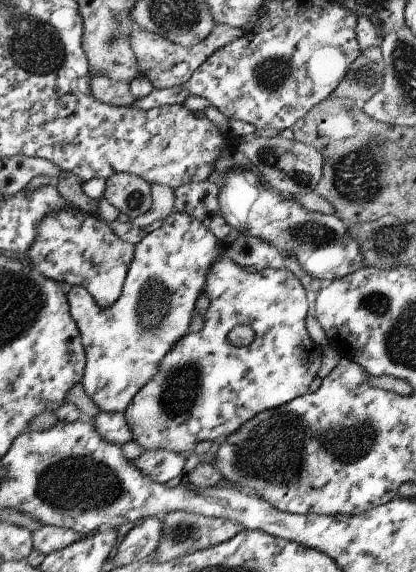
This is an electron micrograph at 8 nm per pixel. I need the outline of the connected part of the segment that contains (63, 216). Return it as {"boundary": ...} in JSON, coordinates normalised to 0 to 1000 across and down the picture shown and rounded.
{"boundary":[[[161,362],[156,369],[142,369],[132,376],[118,376],[96,393],[96,411],[87,418],[87,428],[75,439],[65,439],[65,449],[75,453],[72,462],[89,474],[103,477],[115,488],[135,490],[156,502],[192,500],[221,512],[224,523],[238,530],[238,537],[269,537],[272,530],[288,523],[296,491],[305,491],[308,474],[322,458],[329,428],[305,425],[276,407],[267,407],[267,397],[257,388],[236,379],[185,364]]]}

